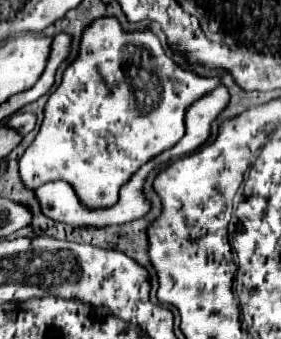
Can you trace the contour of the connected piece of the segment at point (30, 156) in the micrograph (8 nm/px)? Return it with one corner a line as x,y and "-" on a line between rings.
115,16
97,18
83,30
77,58
67,66
63,82
51,92
45,104
39,132
19,158
19,176
29,190
51,180
65,180
73,186
85,208
111,208
119,200
121,186
127,184
145,162
173,148
183,138
185,110
219,84
219,76
205,78
175,64
149,28
127,32

